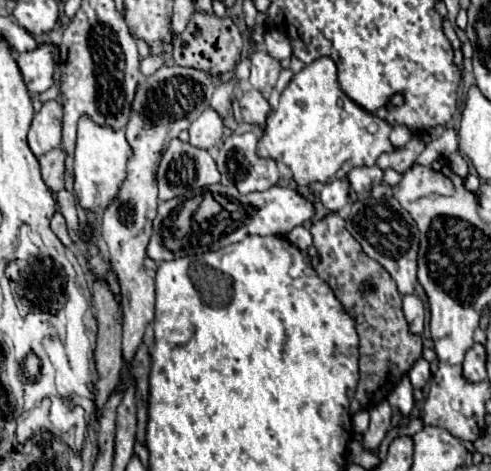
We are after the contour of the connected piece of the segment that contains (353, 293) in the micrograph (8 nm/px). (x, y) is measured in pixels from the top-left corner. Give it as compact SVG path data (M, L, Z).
M333 212L313 222L309 232L313 236L313 246L321 256L317 274L329 284L345 312L355 318L359 334L359 384L351 402L351 414L355 414L357 410L377 406L389 396L389 392L399 384L399 378L403 378L413 362L421 358L421 336L409 332L407 320L401 312L401 294L397 292L391 276L379 262L371 260L361 250L359 242L345 230L345 220L339 214Z

